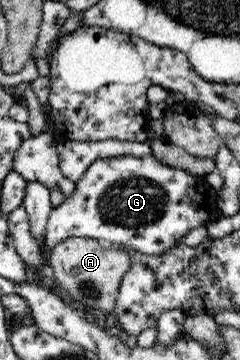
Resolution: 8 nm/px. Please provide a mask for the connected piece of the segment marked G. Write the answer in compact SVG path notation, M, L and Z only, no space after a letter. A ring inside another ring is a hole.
M152 154L145 157L114 156L94 160L86 174L74 185L74 192L62 200L60 206L51 210L45 226L42 245L46 254L71 237L88 237L110 244L111 246L130 247L139 253L151 256L166 252L174 243L182 239L191 228L213 223L221 214L216 207L218 193L204 179L204 176L192 175L185 170L172 168L156 160Z

